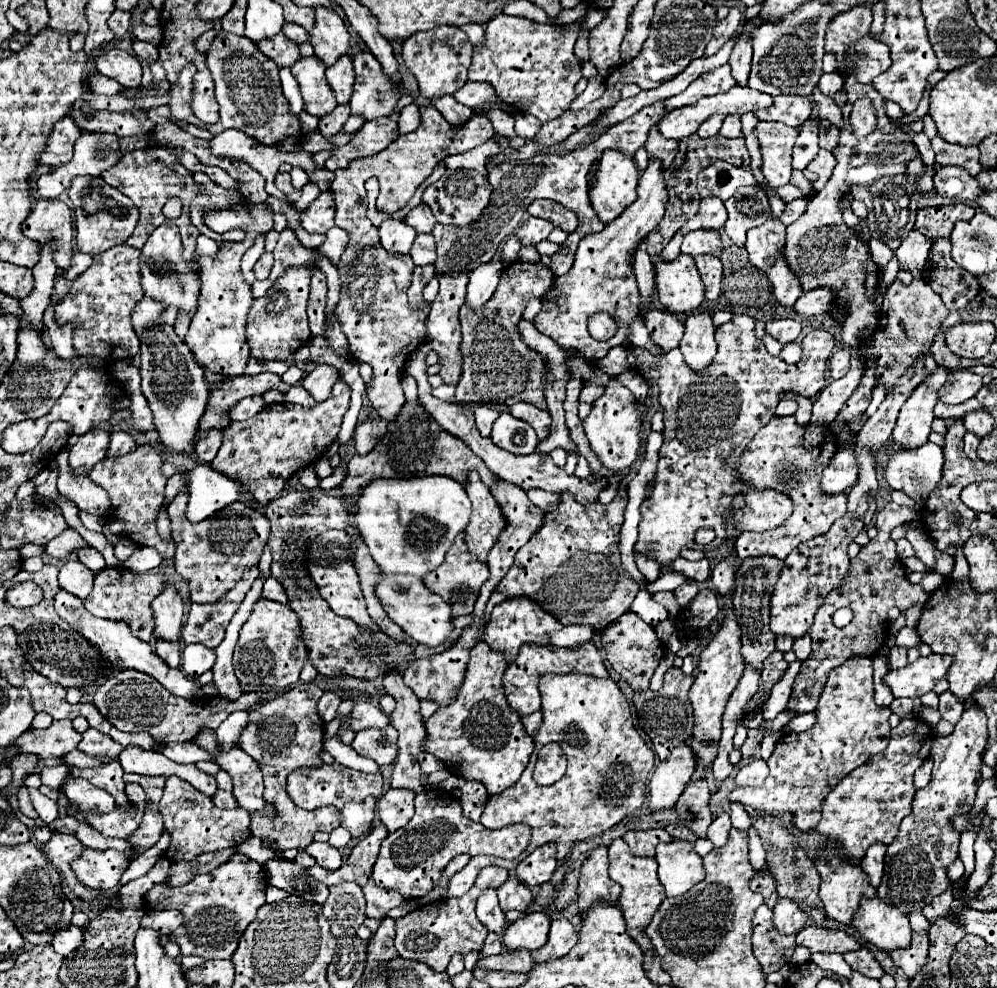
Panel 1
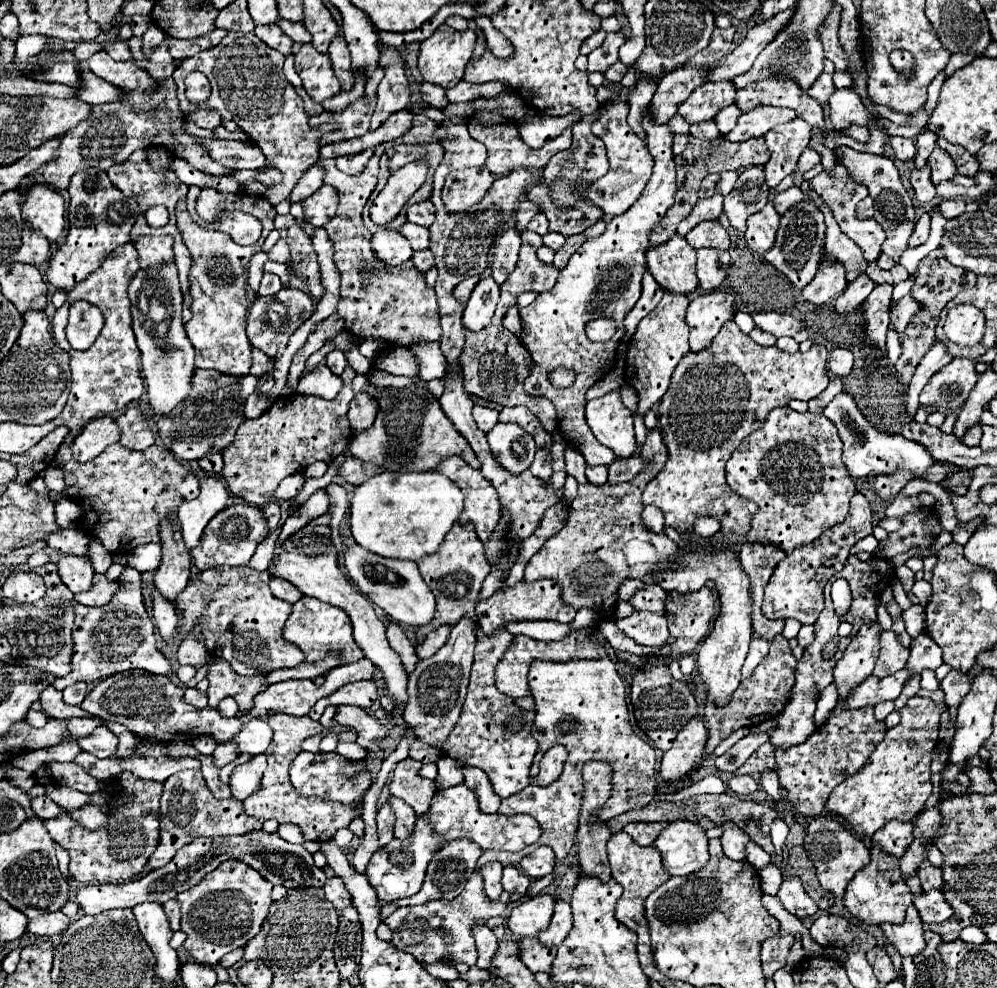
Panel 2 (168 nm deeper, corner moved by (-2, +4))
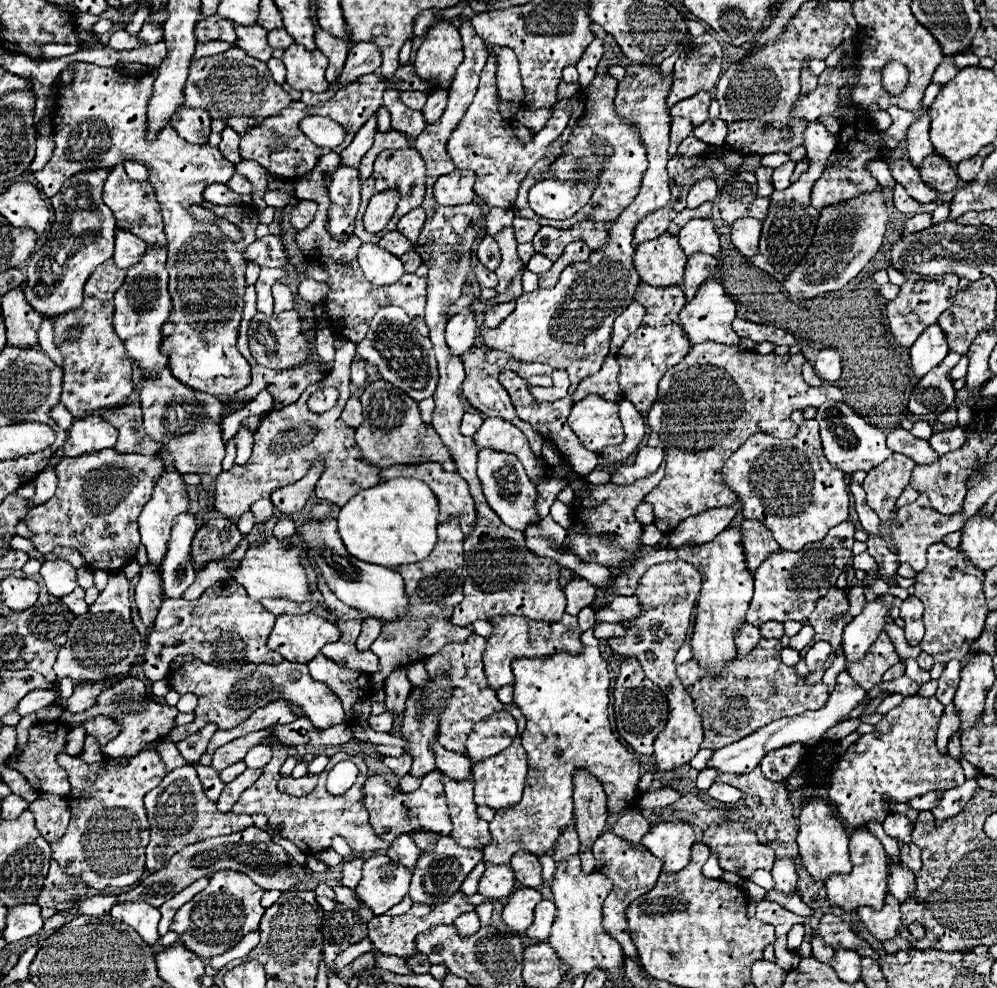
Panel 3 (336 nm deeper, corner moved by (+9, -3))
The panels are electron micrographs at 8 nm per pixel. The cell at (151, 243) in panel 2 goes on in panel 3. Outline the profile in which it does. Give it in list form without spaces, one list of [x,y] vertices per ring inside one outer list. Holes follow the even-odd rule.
[[[122,228],[116,230],[116,248],[114,248],[114,262],[118,268],[130,268],[134,262],[142,258],[142,252],[146,250],[146,242]]]

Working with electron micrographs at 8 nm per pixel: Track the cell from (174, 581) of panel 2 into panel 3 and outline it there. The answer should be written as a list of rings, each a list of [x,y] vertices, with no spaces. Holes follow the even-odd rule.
[[[166,464],[166,472],[158,478],[156,486],[154,486],[154,494],[150,498],[150,502],[146,504],[146,508],[142,510],[138,524],[140,524],[140,534],[142,534],[142,544],[148,550],[148,562],[158,566],[162,562],[162,556],[166,552],[166,542],[170,538],[170,528],[172,522],[178,514],[188,512],[190,506],[190,498],[188,498],[188,488],[184,484],[184,478],[178,470],[174,470],[172,464]]]

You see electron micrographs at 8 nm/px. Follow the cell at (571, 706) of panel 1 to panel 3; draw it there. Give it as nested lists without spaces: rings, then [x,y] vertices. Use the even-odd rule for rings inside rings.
[[[592,628],[586,630],[586,632],[582,634],[582,644],[584,644],[584,648],[582,648],[582,652],[576,654],[576,656],[572,656],[570,652],[556,652],[556,654],[546,656],[546,658],[516,658],[516,660],[512,662],[512,672],[514,672],[514,704],[522,710],[522,714],[524,714],[524,718],[526,718],[526,730],[524,730],[524,734],[522,734],[522,746],[524,746],[526,752],[528,752],[528,780],[526,780],[526,786],[524,786],[524,796],[522,796],[522,800],[520,800],[514,808],[508,808],[506,812],[496,812],[494,820],[490,822],[492,842],[484,848],[484,860],[490,862],[490,864],[510,864],[510,858],[512,858],[518,850],[522,850],[522,848],[528,850],[528,852],[532,852],[532,854],[536,854],[536,856],[542,856],[542,854],[546,854],[548,850],[554,848],[558,836],[564,832],[564,828],[566,828],[566,826],[570,824],[570,820],[572,820],[572,790],[574,790],[574,774],[576,774],[576,770],[582,770],[582,768],[584,768],[584,770],[588,770],[590,774],[594,774],[594,776],[602,782],[602,786],[604,786],[604,790],[606,790],[606,796],[608,796],[608,810],[610,810],[610,814],[614,814],[614,812],[624,812],[624,810],[632,808],[632,806],[636,804],[638,796],[640,796],[640,792],[638,792],[640,762],[638,762],[638,758],[636,758],[632,752],[628,752],[628,750],[620,744],[620,740],[614,736],[614,732],[612,732],[612,728],[610,728],[610,720],[608,720],[608,702],[610,702],[610,692],[608,692],[608,688],[610,688],[608,664],[606,664],[606,660],[604,660],[602,654],[600,654],[600,642],[596,640]]]

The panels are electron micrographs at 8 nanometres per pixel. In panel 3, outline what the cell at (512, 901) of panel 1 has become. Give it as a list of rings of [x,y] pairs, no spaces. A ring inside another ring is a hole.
[[[488,864],[486,872],[482,874],[482,880],[478,882],[478,894],[482,894],[484,898],[506,898],[510,896],[510,892],[514,890],[514,872],[510,866],[494,866]]]

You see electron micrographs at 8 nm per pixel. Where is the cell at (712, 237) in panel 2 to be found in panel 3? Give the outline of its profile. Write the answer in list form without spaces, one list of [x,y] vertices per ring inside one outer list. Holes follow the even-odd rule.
[[[694,218],[690,220],[678,234],[680,246],[686,256],[696,252],[716,254],[720,250],[720,240],[714,230],[714,224],[710,218]]]

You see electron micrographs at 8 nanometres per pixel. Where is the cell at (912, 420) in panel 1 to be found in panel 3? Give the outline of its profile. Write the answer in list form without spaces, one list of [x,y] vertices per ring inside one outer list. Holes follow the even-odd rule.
[[[938,324],[928,326],[910,348],[912,370],[916,378],[922,378],[924,374],[928,374],[934,366],[940,364],[940,360],[946,354],[948,354],[948,342],[946,342],[944,330]]]

